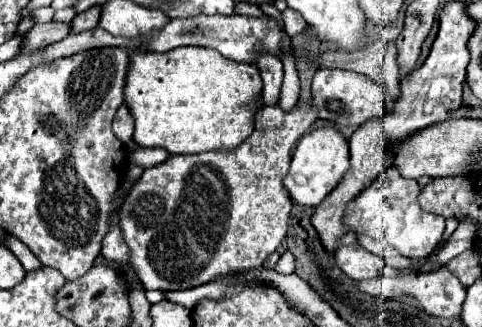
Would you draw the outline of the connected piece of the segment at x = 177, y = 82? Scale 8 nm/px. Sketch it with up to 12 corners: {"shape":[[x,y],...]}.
{"shape":[[135,52],[133,140],[233,150],[261,104],[255,64]]}

